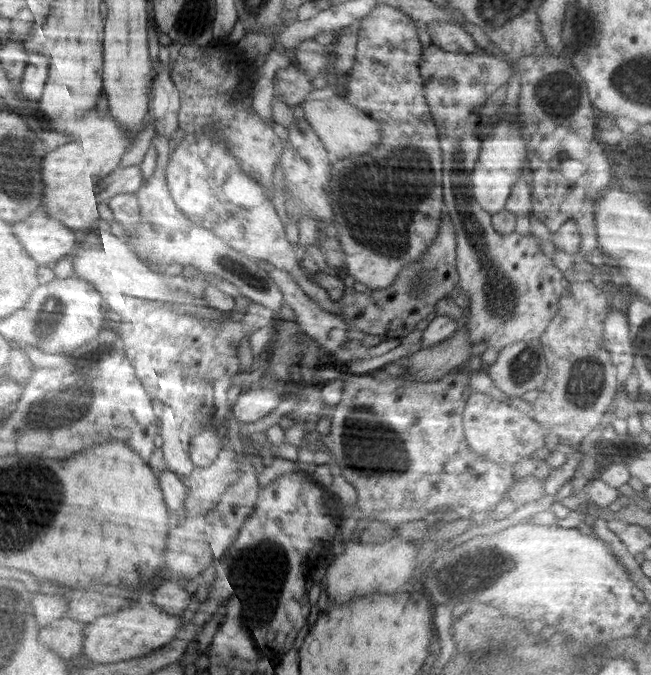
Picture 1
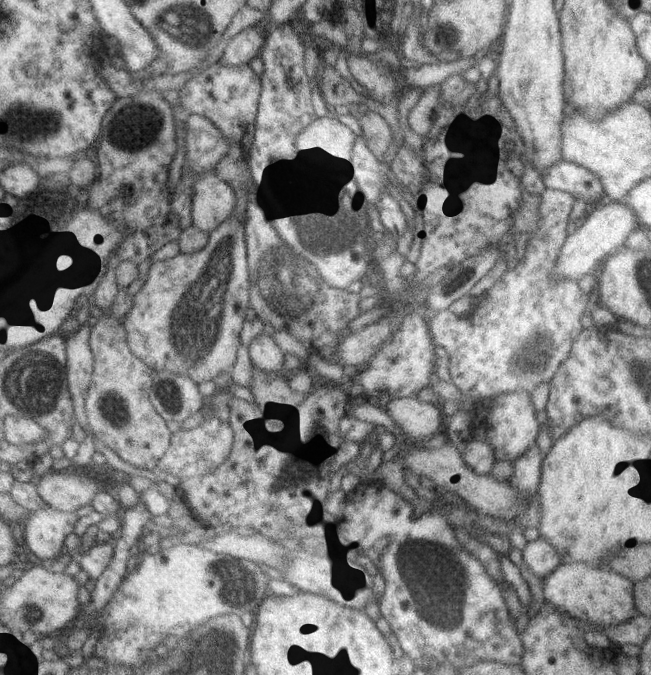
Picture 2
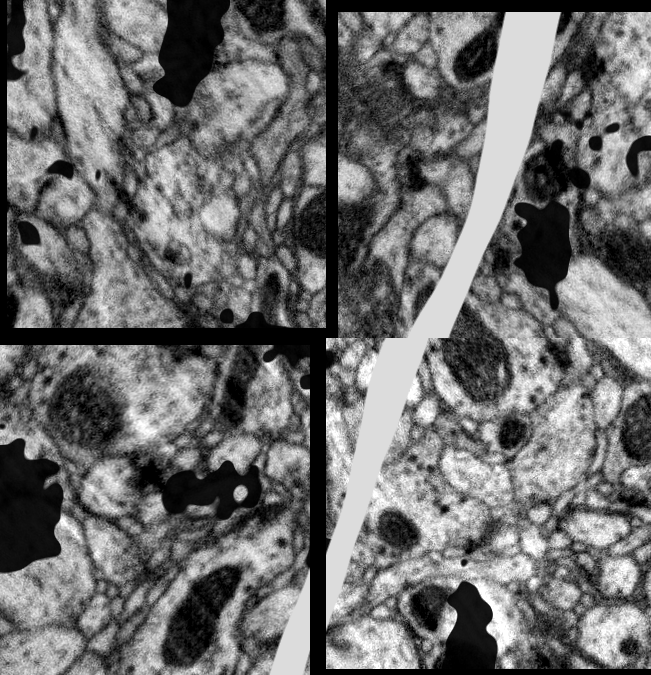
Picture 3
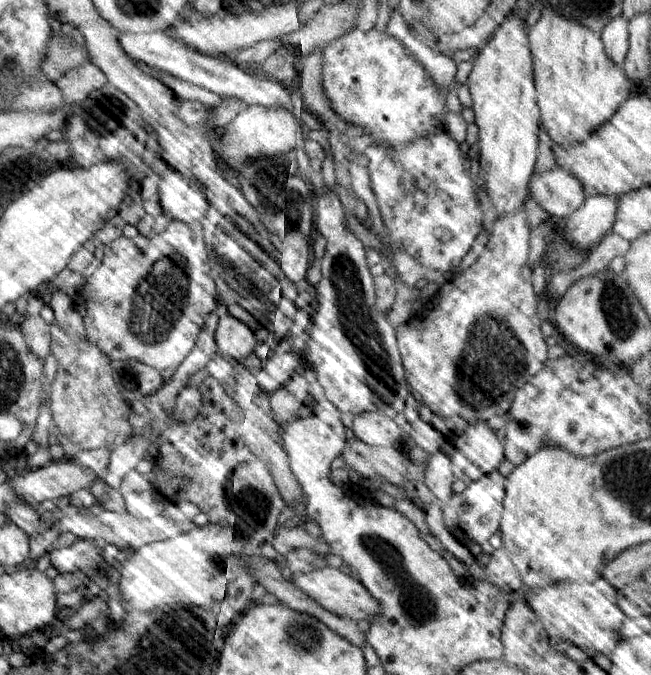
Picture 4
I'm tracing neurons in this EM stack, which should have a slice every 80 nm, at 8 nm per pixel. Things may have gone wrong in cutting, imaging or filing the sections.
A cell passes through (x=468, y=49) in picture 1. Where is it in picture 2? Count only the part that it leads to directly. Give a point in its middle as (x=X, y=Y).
(x=240, y=50)

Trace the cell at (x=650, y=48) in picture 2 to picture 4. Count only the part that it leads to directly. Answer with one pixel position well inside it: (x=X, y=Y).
(x=613, y=37)

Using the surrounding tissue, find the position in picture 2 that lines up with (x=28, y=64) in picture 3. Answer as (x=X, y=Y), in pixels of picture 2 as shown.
(x=582, y=61)

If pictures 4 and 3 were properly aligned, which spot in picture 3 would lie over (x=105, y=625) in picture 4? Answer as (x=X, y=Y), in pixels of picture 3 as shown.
(x=528, y=659)

